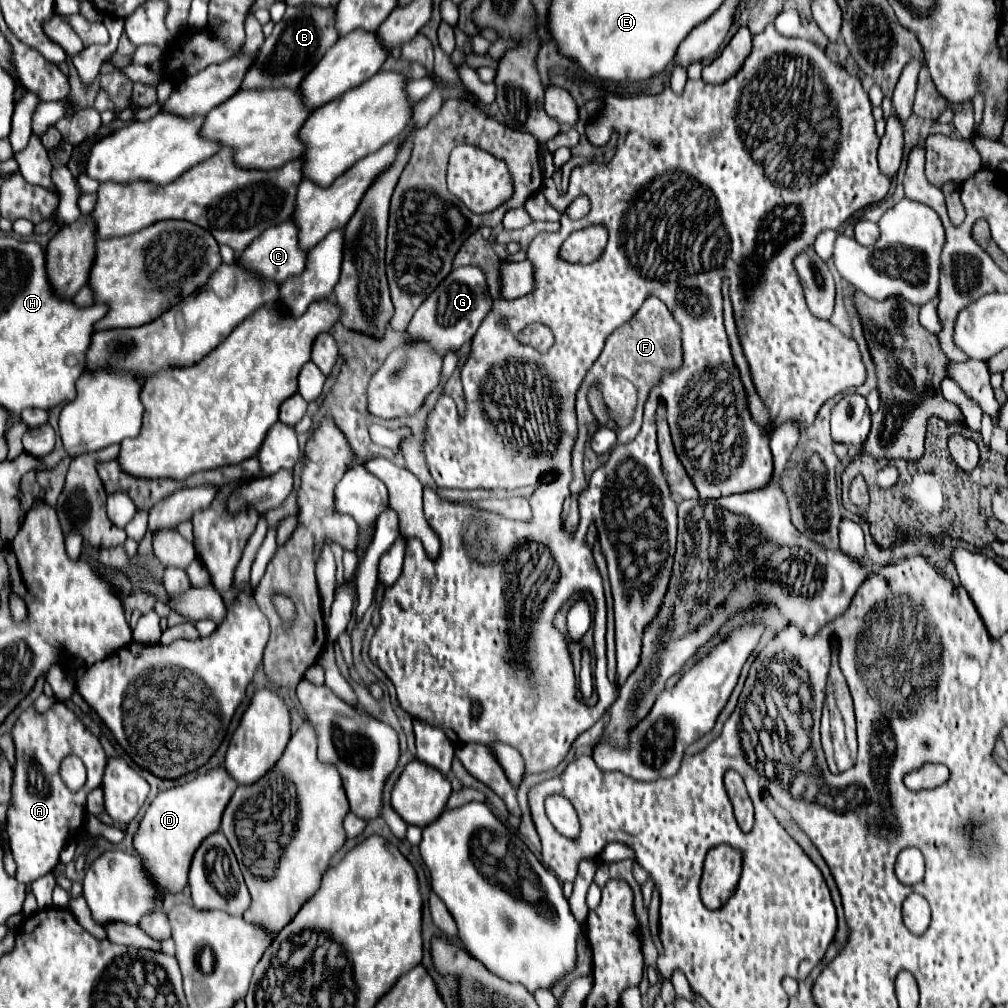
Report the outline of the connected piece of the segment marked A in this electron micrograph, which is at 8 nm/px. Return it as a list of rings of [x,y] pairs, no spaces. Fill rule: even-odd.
[[[63,703],[51,705],[43,715],[37,715],[33,707],[21,713],[13,727],[13,741],[17,749],[17,765],[13,779],[13,803],[7,815],[7,833],[11,853],[17,863],[15,877],[29,885],[57,867],[63,845],[67,839],[77,835],[85,823],[85,799],[87,793],[101,785],[107,755],[99,739],[93,737]],[[69,755],[79,757],[87,769],[87,781],[77,793],[69,791],[59,775],[61,761]]]

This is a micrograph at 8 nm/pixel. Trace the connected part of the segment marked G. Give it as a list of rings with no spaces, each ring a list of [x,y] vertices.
[[[461,267],[453,269],[451,275],[421,303],[413,315],[407,335],[411,339],[421,339],[431,347],[437,347],[441,355],[447,355],[451,349],[459,349],[463,343],[471,341],[477,333],[481,321],[491,311],[491,297],[487,291],[485,271],[481,267]]]

